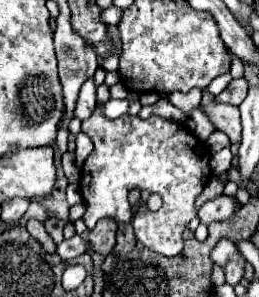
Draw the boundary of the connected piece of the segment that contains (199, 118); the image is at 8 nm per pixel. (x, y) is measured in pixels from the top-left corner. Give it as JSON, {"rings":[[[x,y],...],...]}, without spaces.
{"rings":[[[198,106],[192,111],[190,117],[196,124],[194,134],[200,140],[206,141],[210,136],[210,133],[215,130],[208,116],[202,111],[202,109],[200,109],[200,106]]]}

